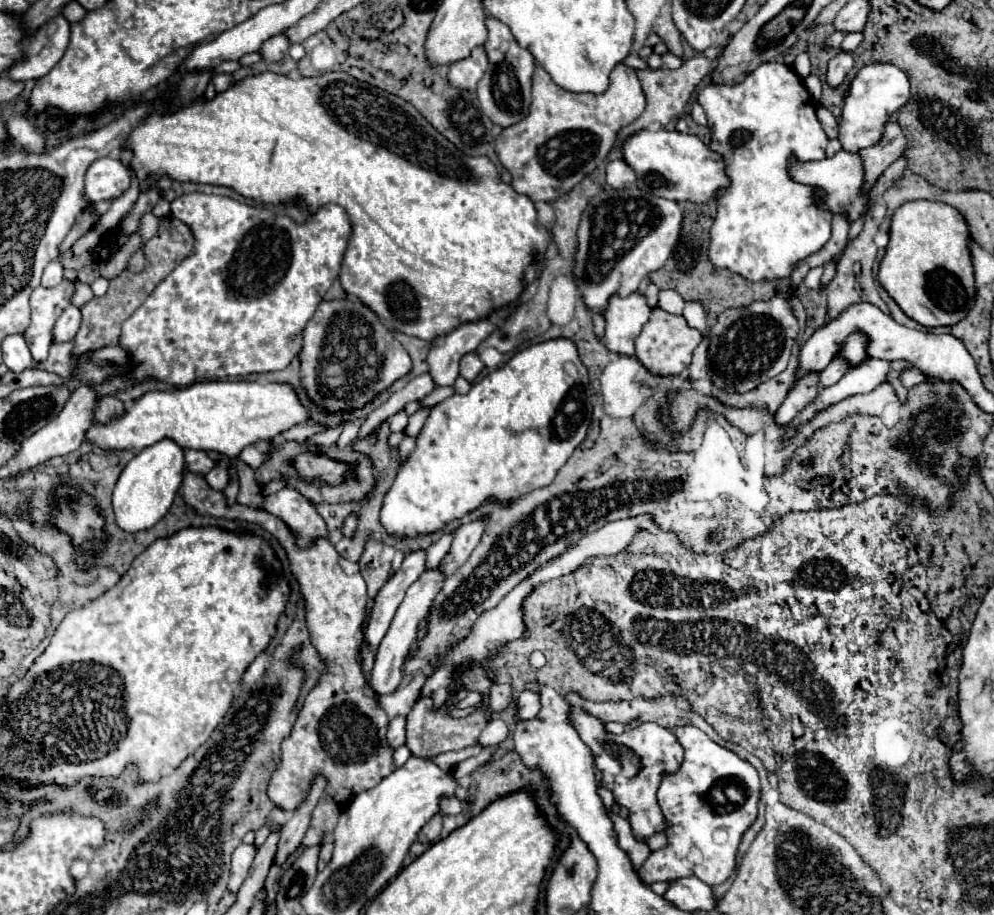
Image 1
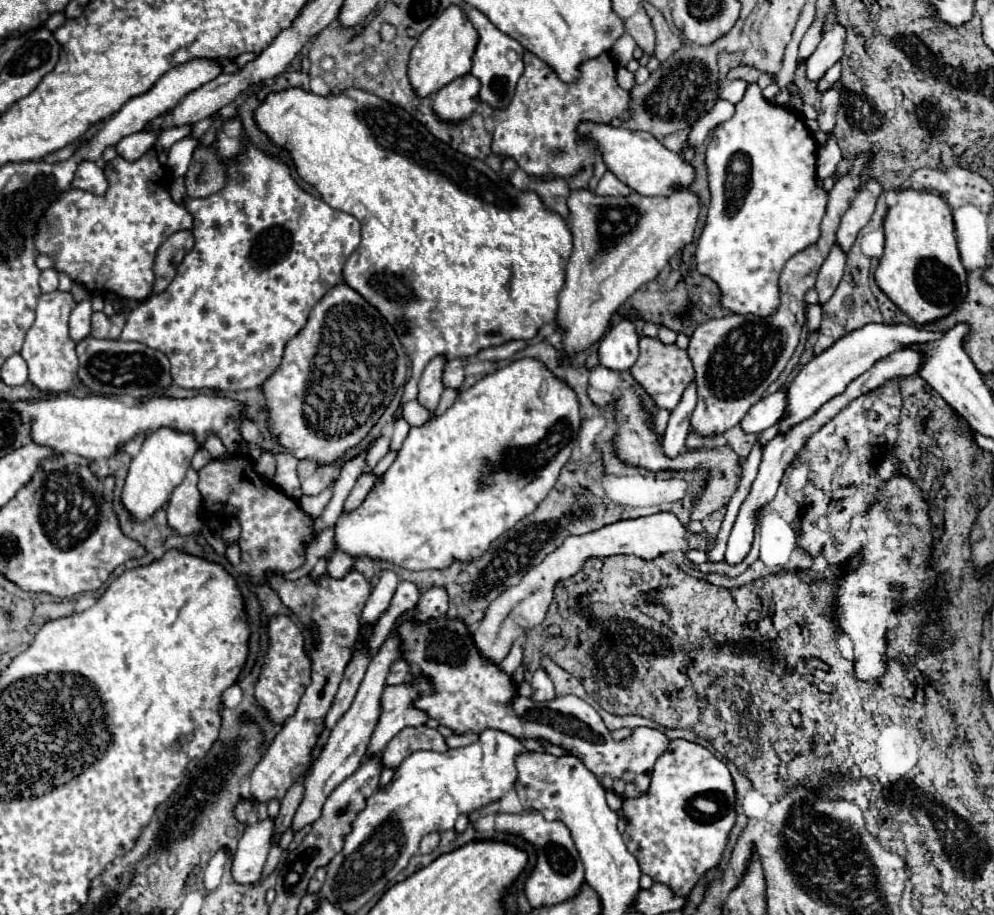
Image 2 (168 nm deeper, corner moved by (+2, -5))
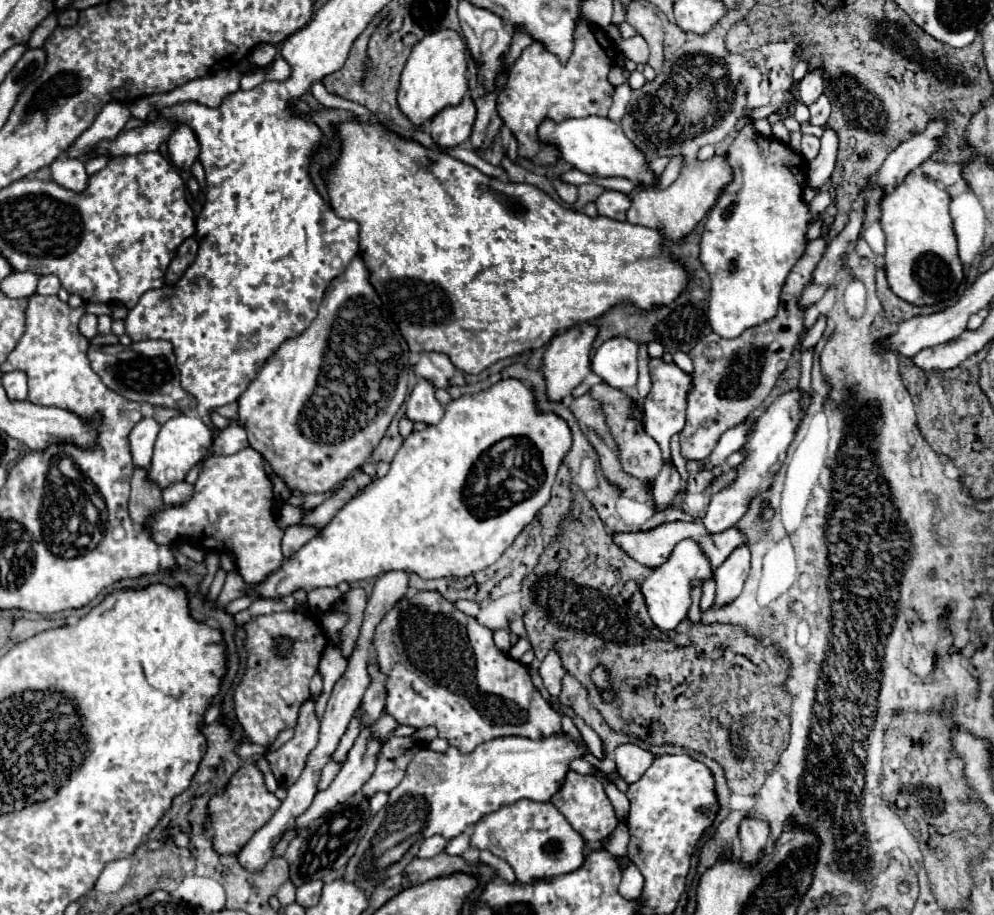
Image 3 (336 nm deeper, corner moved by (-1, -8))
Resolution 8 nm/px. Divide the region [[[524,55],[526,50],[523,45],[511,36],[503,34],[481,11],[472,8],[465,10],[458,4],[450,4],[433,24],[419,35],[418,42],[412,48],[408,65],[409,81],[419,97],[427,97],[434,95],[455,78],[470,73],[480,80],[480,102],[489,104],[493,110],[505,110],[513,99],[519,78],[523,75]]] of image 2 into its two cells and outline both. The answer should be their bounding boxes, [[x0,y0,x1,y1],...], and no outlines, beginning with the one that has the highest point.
[[408,4,479,97],[466,8,526,110]]

